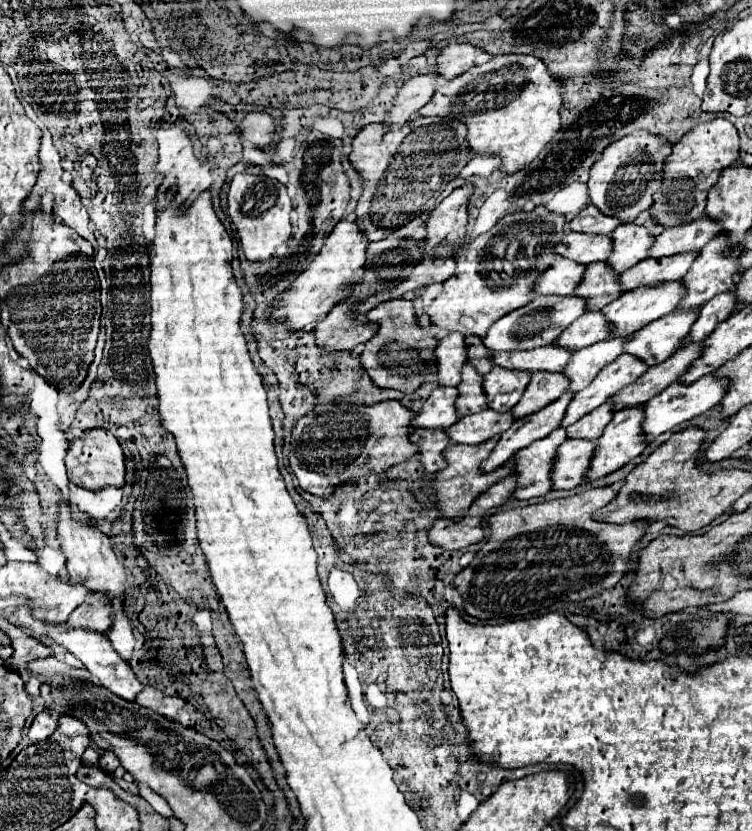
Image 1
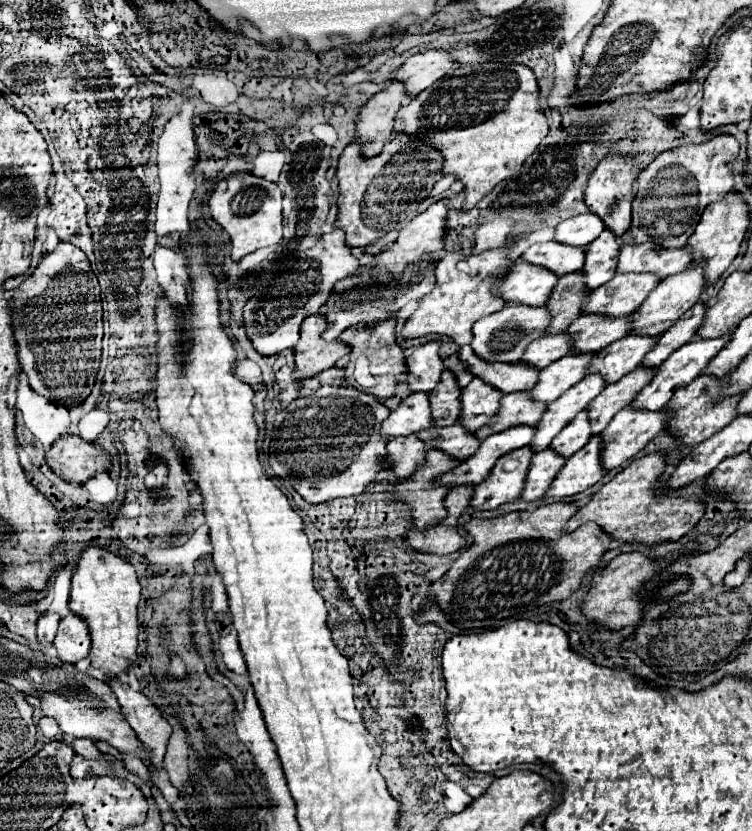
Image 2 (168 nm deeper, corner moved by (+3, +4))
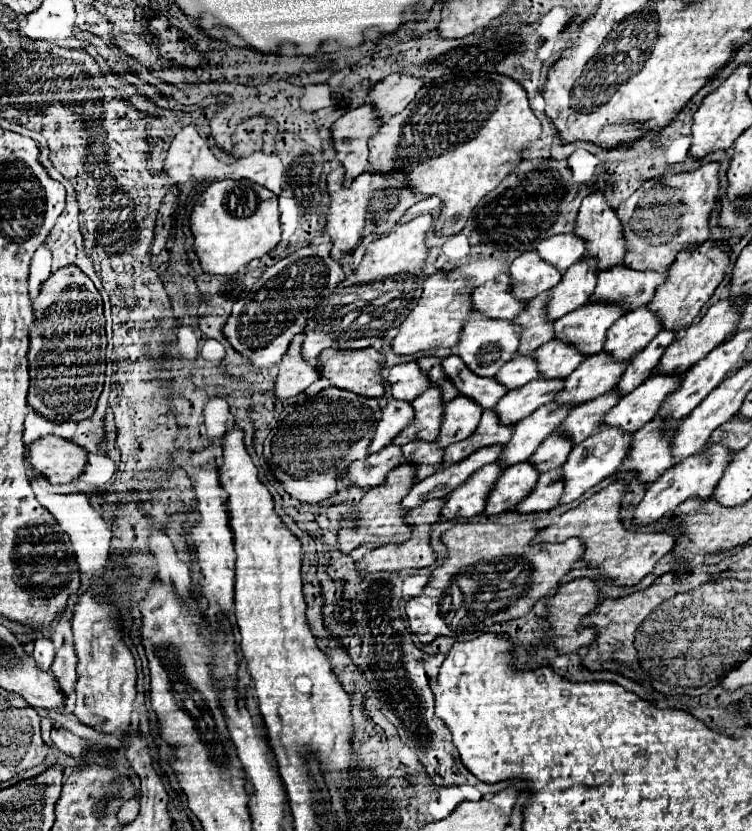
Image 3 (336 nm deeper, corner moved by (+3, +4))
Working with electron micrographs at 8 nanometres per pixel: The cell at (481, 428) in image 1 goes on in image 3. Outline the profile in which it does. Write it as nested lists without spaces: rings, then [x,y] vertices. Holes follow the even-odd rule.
[[[415,439],[415,441],[409,441],[407,445],[403,445],[403,455],[407,457],[407,461],[419,465],[419,473],[417,473],[417,481],[419,481],[419,479],[433,475],[435,471],[439,471],[443,467],[445,449],[441,449],[437,445],[437,441]]]

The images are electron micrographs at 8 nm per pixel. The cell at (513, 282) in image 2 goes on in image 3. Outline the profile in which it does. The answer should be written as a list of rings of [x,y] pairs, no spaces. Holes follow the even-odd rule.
[[[499,273],[493,281],[473,289],[471,297],[477,311],[495,319],[515,319],[529,303],[513,295],[511,277],[507,273]]]

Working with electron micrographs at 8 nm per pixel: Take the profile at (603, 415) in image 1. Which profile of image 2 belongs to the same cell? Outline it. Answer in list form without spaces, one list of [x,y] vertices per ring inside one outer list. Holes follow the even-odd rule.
[[[587,411],[577,413],[577,417],[561,429],[561,433],[555,435],[555,439],[551,441],[551,449],[555,449],[555,453],[559,453],[561,457],[569,459],[575,451],[579,451],[583,445],[587,445],[589,441],[589,421],[587,421]]]

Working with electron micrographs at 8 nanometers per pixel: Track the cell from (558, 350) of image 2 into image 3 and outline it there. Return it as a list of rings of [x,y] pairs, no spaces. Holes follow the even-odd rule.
[[[517,355],[513,357],[507,365],[503,365],[503,369],[499,369],[499,373],[495,375],[499,383],[507,385],[509,389],[519,389],[521,385],[539,379],[539,363],[535,361],[535,357],[531,355]]]

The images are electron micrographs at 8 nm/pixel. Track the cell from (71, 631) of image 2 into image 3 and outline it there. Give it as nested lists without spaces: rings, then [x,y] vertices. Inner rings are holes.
[[[63,643],[61,649],[57,651],[51,671],[55,675],[55,679],[59,681],[59,687],[63,689],[65,695],[71,695],[75,691],[75,681],[77,681],[77,653],[75,653],[75,645],[73,643]]]

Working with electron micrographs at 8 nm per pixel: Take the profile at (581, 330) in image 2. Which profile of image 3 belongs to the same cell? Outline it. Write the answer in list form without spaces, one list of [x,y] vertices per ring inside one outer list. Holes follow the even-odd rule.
[[[561,339],[547,341],[533,353],[533,357],[539,361],[539,371],[547,379],[571,375],[585,359],[585,355],[575,345]]]

